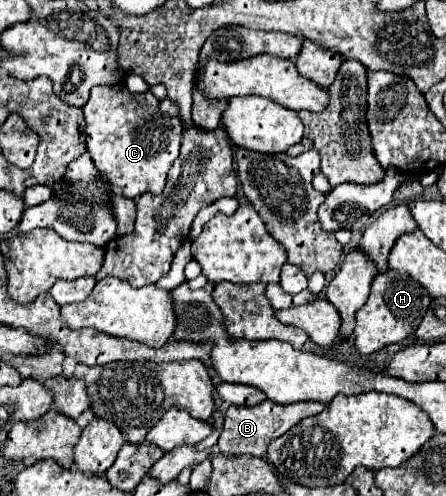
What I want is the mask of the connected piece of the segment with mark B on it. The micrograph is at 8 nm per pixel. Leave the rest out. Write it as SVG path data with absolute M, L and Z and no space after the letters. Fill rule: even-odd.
M270 399L252 405L252 407L238 407L230 405L226 415L224 415L224 429L218 439L218 451L224 455L236 455L236 453L246 453L254 457L264 457L266 455L266 445L280 435L284 435L290 427L294 427L300 419L304 417L314 417L318 415L326 405L306 401L306 403L290 403L290 405L278 405Z

